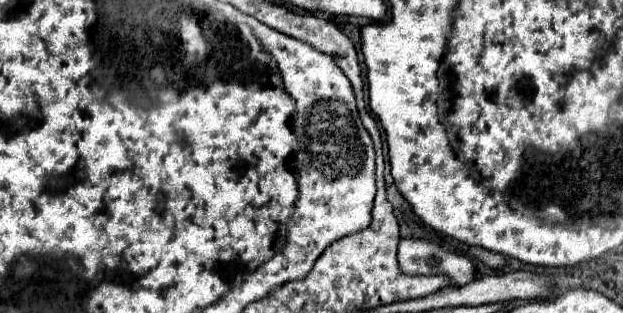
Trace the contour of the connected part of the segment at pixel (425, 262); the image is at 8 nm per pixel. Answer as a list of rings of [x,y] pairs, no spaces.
[[[401,238],[397,259],[405,274],[445,274],[457,286],[475,278],[475,264],[467,256],[453,254],[431,240]]]

